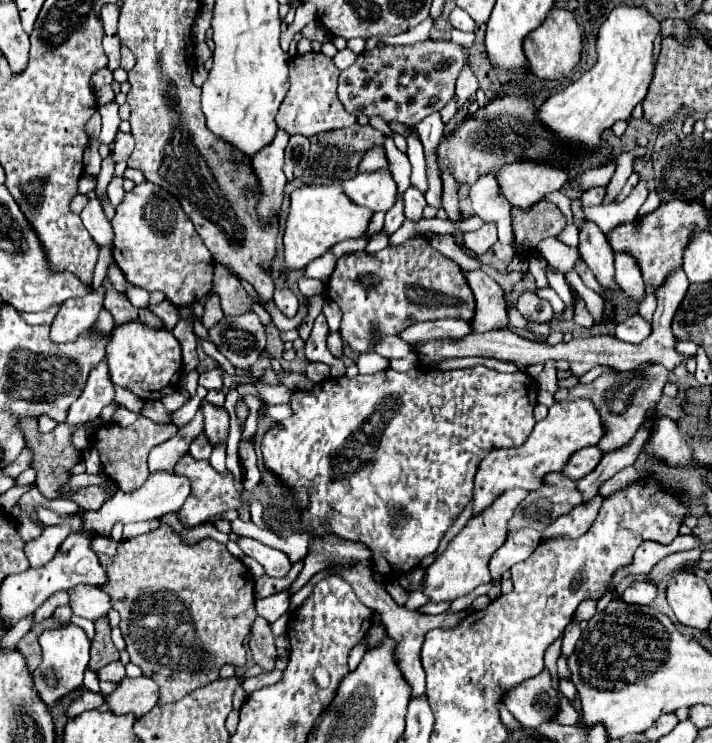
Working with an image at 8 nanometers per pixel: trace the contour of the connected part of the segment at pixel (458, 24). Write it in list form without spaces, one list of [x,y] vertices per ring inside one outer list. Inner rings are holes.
[[[455,7],[451,13],[449,13],[449,23],[459,29],[459,31],[475,31],[475,23],[473,19],[469,19],[469,15],[465,11],[461,11],[459,7]]]

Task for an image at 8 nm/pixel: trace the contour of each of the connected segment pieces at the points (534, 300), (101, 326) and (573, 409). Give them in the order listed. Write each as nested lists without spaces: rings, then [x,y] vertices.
[[[527,291],[527,293],[523,293],[519,297],[517,309],[527,321],[533,321],[533,323],[549,323],[553,319],[551,305],[547,301],[543,301],[543,299],[539,299],[531,291]]]
[[[103,309],[101,313],[99,313],[99,319],[97,319],[97,331],[101,331],[101,335],[103,333],[109,333],[111,329],[113,329],[113,315],[107,311],[107,309]]]
[[[589,399],[555,401],[549,409],[549,415],[543,421],[535,423],[533,433],[521,447],[497,449],[497,451],[491,451],[483,459],[483,465],[479,465],[479,471],[475,477],[475,495],[472,498],[475,515],[477,515],[477,511],[483,511],[485,507],[489,507],[493,503],[493,499],[497,495],[501,495],[501,491],[505,491],[505,489],[535,491],[537,487],[541,487],[543,477],[547,473],[561,471],[575,451],[577,451],[577,455],[573,455],[573,459],[569,461],[569,467],[565,467],[563,473],[575,481],[583,479],[587,473],[591,473],[597,467],[597,463],[603,457],[603,451],[599,447],[591,447],[591,445],[597,445],[603,435],[605,435],[605,425],[603,425],[595,405]]]

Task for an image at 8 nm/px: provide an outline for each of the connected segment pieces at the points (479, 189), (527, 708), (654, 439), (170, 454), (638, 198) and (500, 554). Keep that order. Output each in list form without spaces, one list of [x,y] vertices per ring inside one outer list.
[[[485,173],[477,179],[477,185],[471,187],[471,203],[473,211],[477,217],[483,219],[483,223],[495,223],[499,240],[505,241],[506,237],[511,237],[512,241],[512,221],[509,203],[501,197],[499,185],[493,179],[491,173]]]
[[[545,669],[541,675],[505,691],[503,703],[523,727],[549,721],[557,713],[557,693],[551,687],[549,671]]]
[[[663,415],[655,419],[655,429],[649,443],[645,445],[645,451],[655,459],[665,461],[667,465],[685,465],[691,461],[691,447],[687,437],[679,431],[675,421]]]
[[[199,409],[197,415],[177,431],[175,437],[153,447],[153,451],[149,453],[149,469],[151,471],[157,471],[157,469],[173,471],[177,461],[189,451],[191,441],[201,433],[203,433],[203,413]]]
[[[639,181],[637,187],[631,191],[631,195],[625,201],[597,205],[597,207],[585,207],[583,211],[605,235],[609,235],[621,223],[631,223],[637,217],[637,211],[645,199],[647,199],[645,181]]]
[[[517,529],[509,533],[509,539],[503,543],[503,547],[491,557],[489,561],[489,571],[491,571],[491,583],[493,587],[489,589],[489,599],[497,599],[501,595],[499,583],[503,571],[511,569],[515,563],[525,561],[539,545],[539,531],[529,531],[529,529]]]

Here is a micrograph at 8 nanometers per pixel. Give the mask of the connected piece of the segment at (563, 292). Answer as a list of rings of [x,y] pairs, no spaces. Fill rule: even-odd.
[[[549,267],[549,269],[547,269],[547,277],[549,277],[549,287],[557,291],[557,295],[563,299],[565,307],[573,307],[571,291],[569,291],[569,287],[567,287],[567,283],[565,283],[563,273],[557,271],[557,269],[553,269],[553,267]]]

